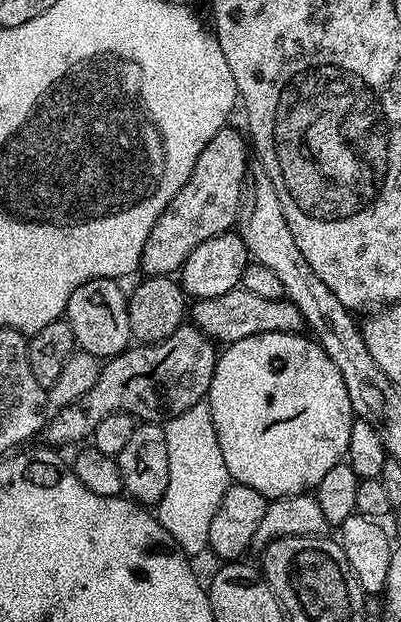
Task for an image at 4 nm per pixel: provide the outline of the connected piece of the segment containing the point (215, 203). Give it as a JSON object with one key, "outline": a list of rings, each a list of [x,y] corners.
{"outline":[[[233,125],[222,127],[208,145],[204,145],[204,153],[196,157],[196,165],[192,165],[192,173],[188,181],[172,197],[172,201],[160,213],[156,225],[152,225],[152,233],[148,233],[148,241],[144,243],[144,253],[140,264],[143,276],[169,275],[181,272],[184,261],[200,241],[208,241],[208,237],[223,235],[237,224],[238,210],[242,204],[242,192],[248,178],[248,139]]]}

